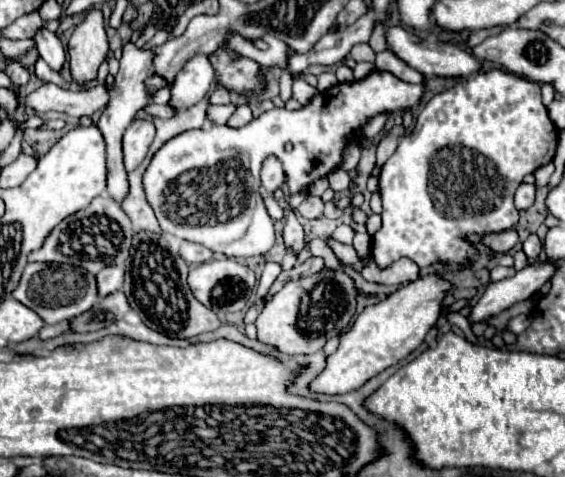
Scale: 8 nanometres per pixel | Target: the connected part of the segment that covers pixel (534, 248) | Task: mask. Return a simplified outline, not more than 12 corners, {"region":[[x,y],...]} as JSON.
{"region":[[536,234],[524,240],[524,252],[536,260],[542,252],[542,242]]}

